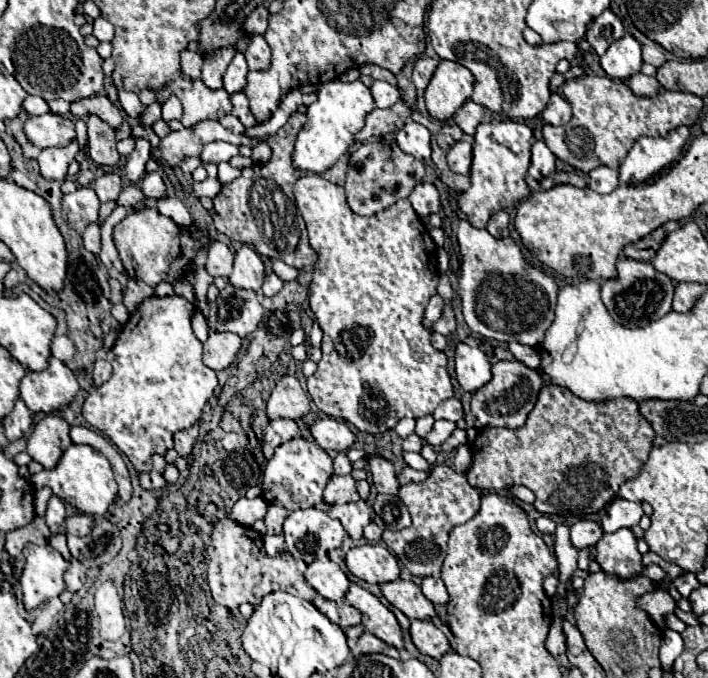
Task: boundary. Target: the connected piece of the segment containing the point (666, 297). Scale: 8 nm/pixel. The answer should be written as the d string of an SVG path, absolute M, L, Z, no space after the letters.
M623 258L617 262L617 272L617 278L605 280L601 284L601 300L617 324L627 328L641 328L671 312L673 282L663 272L655 270L651 262Z

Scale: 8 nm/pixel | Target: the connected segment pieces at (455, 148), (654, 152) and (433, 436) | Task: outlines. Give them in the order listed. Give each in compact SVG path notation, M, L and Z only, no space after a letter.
M459 140L447 150L447 164L457 174L469 174L471 168L471 142Z
M687 126L675 128L665 137L637 138L619 168L619 182L643 184L651 180L659 170L665 170L665 166L681 158L687 138L689 138Z
M437 420L431 428L431 432L425 436L427 444L431 446L439 446L443 440L447 440L451 436L451 432L455 430L455 424L449 420Z

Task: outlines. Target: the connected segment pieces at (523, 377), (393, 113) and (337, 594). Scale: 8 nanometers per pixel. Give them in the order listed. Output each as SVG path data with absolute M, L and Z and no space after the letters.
M499 360L491 368L493 378L481 386L471 398L471 414L475 420L475 428L485 426L505 426L519 428L525 424L529 412L533 410L539 390L543 388L543 376L539 370L527 368L519 360Z
M401 94L399 102L391 108L379 110L373 108L367 114L365 126L355 134L355 138L359 142L369 142L373 138L381 138L383 134L387 134L389 130L399 130L399 126L403 126L411 116L411 104L407 102L407 98Z
M313 560L305 570L305 580L313 586L323 598L329 598L337 604L343 604L345 592L349 588L349 578L345 572L331 560Z

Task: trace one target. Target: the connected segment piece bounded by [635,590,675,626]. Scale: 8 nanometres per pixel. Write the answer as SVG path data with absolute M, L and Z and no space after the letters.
M663 590L647 592L635 600L635 606L639 610L645 610L657 626L663 626L663 616L675 610L675 600L669 594L663 594Z

